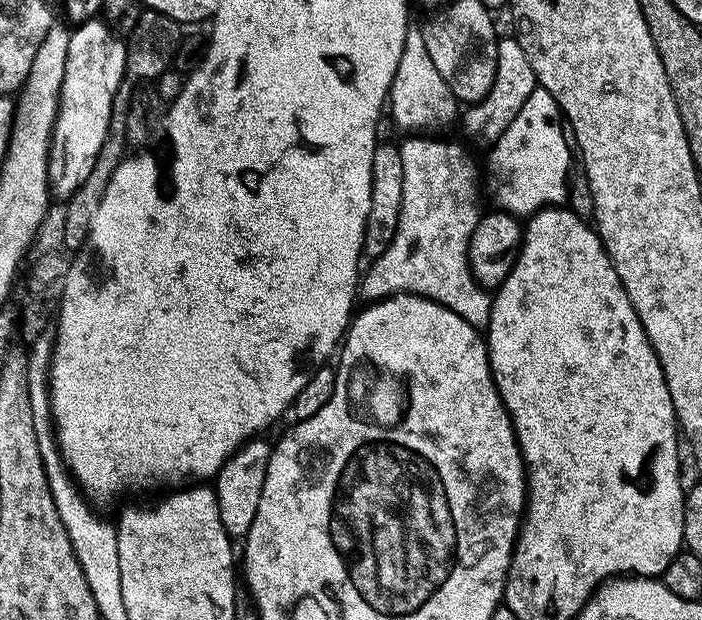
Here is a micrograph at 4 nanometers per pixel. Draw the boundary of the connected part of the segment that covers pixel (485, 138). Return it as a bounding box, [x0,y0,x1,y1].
[464,36,538,150]

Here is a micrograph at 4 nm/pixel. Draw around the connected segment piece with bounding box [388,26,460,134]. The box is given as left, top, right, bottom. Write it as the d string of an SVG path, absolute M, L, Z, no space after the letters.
M416 26L409 27L406 36L405 49L402 52L402 61L392 83L389 96L390 116L408 134L418 134L420 130L438 130L453 124L458 116L460 104L456 96L446 85L442 74L431 61L430 52L426 47L423 29Z

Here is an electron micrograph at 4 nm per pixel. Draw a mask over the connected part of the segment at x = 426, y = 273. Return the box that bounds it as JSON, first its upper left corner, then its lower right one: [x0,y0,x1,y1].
[358,138,492,330]

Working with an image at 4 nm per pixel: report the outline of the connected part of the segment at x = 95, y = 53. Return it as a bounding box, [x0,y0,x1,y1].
[48,22,128,202]

